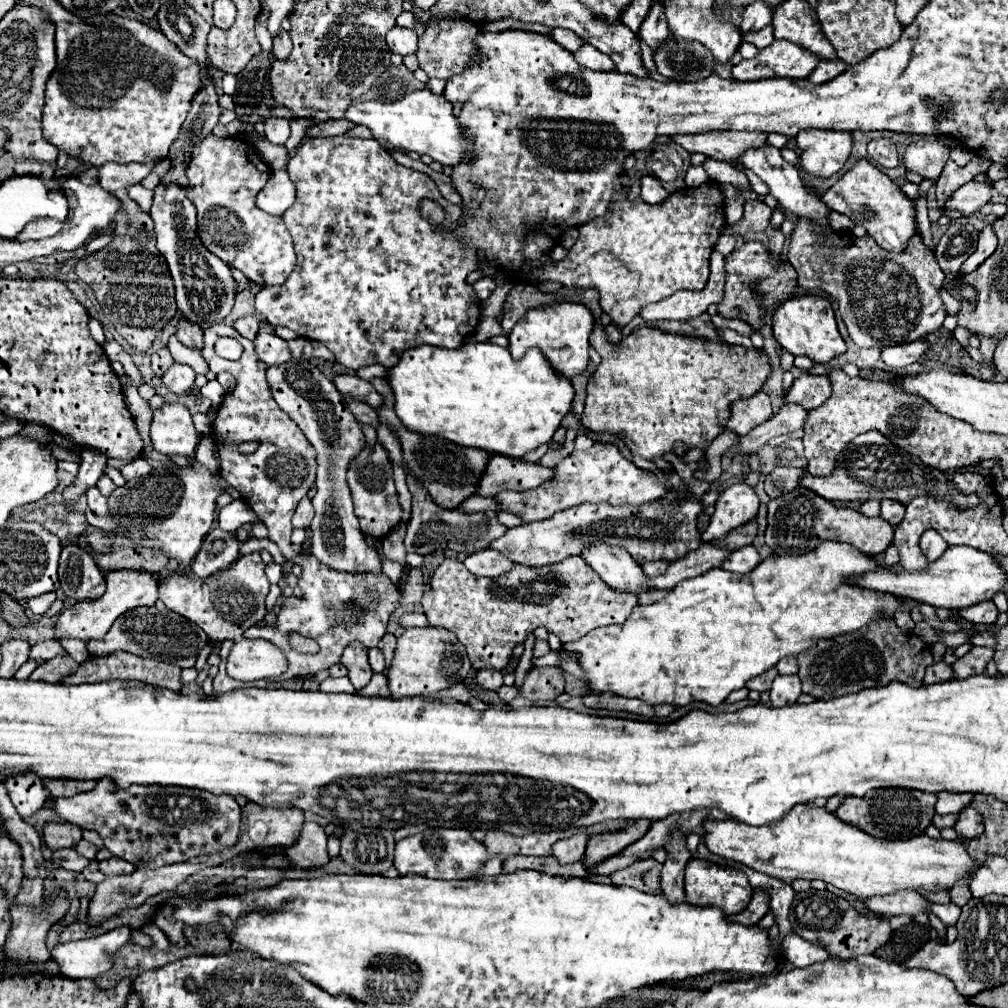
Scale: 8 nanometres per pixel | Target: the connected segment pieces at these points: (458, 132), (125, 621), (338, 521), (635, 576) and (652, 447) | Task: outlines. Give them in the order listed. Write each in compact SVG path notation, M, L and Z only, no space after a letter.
M414 91L400 101L356 101L348 107L344 117L356 125L364 125L372 131L374 139L382 141L390 149L416 151L420 155L430 155L442 165L456 165L472 151L470 137L460 129L456 117L452 117L452 105L440 95L424 91Z
M138 607L128 613L124 613L116 625L106 633L104 639L100 641L88 641L88 653L94 657L114 653L118 649L124 649L126 653L140 655L140 657L150 657L162 663L174 663L180 667L194 667L198 653L208 645L208 635L194 625L188 619L182 619L180 615L166 611L160 613L156 607Z
M290 359L284 365L268 367L266 377L272 389L272 397L278 407L290 415L292 421L302 429L306 439L314 445L318 455L318 477L312 531L312 555L332 571L344 573L382 573L382 561L376 549L364 543L358 519L352 513L352 493L346 481L350 461L364 449L364 433L356 417L350 413L344 397L338 393L334 383L310 361Z
M606 543L588 547L582 557L588 561L588 565L602 577L606 585L620 593L648 593L654 591L648 585L648 575L642 571L642 567L630 557L630 553L622 547L612 547Z
M596 317L590 343L600 353L602 361L588 381L588 397L584 403L584 413L580 417L584 429L594 433L612 433L620 437L632 449L632 453L642 455L650 461L664 457L676 459L676 443L682 443L688 449L706 449L724 429L730 415L730 405L742 397L754 395L770 375L768 355L764 351L748 351L724 341L702 341L694 337L672 335L646 325L638 331L632 331L626 341L612 345L606 341L600 317Z

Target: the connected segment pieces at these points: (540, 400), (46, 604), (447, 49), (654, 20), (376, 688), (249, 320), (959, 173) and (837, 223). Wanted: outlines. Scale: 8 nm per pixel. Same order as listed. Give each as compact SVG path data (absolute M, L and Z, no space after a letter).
M468 343L458 349L418 345L406 349L400 361L388 371L388 385L394 393L394 411L408 431L436 435L462 447L482 449L490 455L520 459L542 443L548 443L562 417L572 409L572 383L548 365L538 349L530 349L520 361L514 361L508 349L492 343Z
M46 593L46 595L40 595L40 597L34 597L32 599L32 607L36 613L46 613L50 609L50 605L54 603L56 599L56 593Z
M438 19L432 21L424 35L420 37L420 47L418 47L418 63L420 67L426 71L428 77L438 77L438 79L450 79L452 75L462 73L464 69L468 69L470 63L474 63L480 53L478 47L474 43L474 39L478 37L480 29L470 23L468 19Z
M658 1L654 3L652 13L648 13L648 17L644 19L644 25L640 27L638 35L652 51L656 51L658 47L662 47L666 43L668 23L666 23L666 17L664 17L664 7Z
M384 673L374 675L372 681L370 681L364 689L360 689L358 693L360 693L360 695L368 695L368 697L374 697L374 695L378 695L378 697L388 697L390 691L388 691L388 685L386 685L386 675L384 675Z
M242 317L242 319L238 319L236 323L234 323L234 329L242 335L242 337L246 337L246 339L254 339L256 337L256 317Z
M974 157L964 167L958 167L954 161L948 161L946 167L944 167L944 171L942 171L942 175L940 175L940 179L936 181L936 197L938 197L940 207L954 193L956 187L972 181L978 173L986 173L990 165L992 165L992 161L984 161L980 157Z
M830 211L830 217L832 217L832 227L834 227L836 231L850 231L850 229L854 227L854 223L852 223L848 217L840 215L840 213Z

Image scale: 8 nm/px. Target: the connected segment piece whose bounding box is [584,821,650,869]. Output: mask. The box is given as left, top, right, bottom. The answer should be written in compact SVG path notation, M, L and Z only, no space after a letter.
M636 821L620 833L604 833L604 835L590 837L584 853L584 867L592 869L598 863L624 851L628 845L638 841L648 831L648 827L650 827L650 821Z

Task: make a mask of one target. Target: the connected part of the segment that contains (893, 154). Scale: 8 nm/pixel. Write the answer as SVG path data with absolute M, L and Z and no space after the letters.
M874 139L868 143L868 155L870 159L884 169L898 167L898 151L896 145L890 139Z

